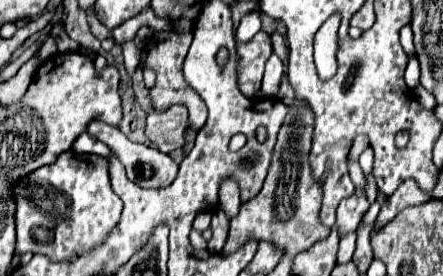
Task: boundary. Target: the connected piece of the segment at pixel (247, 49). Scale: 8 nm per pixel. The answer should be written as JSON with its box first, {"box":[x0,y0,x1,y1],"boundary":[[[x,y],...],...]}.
{"box":[236,31,272,98],"boundary":[[[260,31],[248,43],[236,43],[236,53],[238,53],[238,89],[242,95],[252,98],[260,89],[264,65],[272,55],[270,35]]]}

